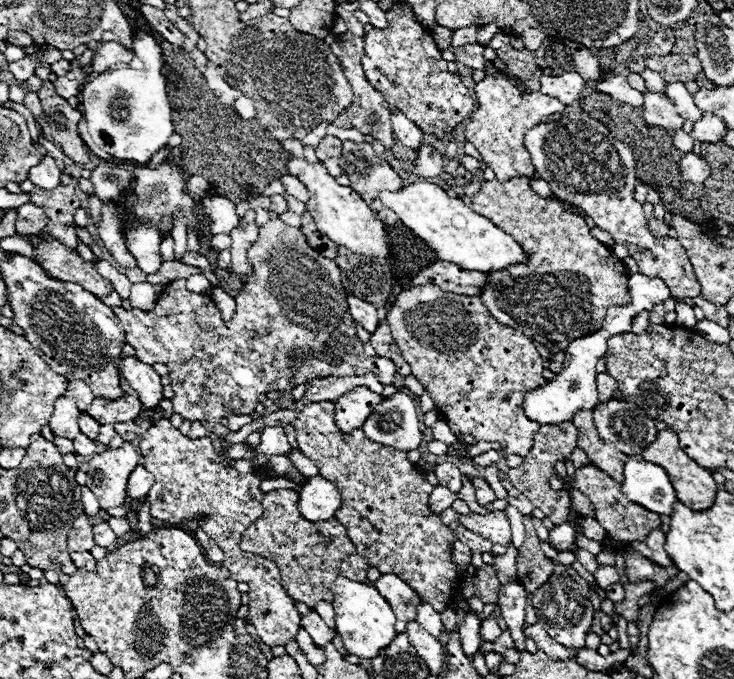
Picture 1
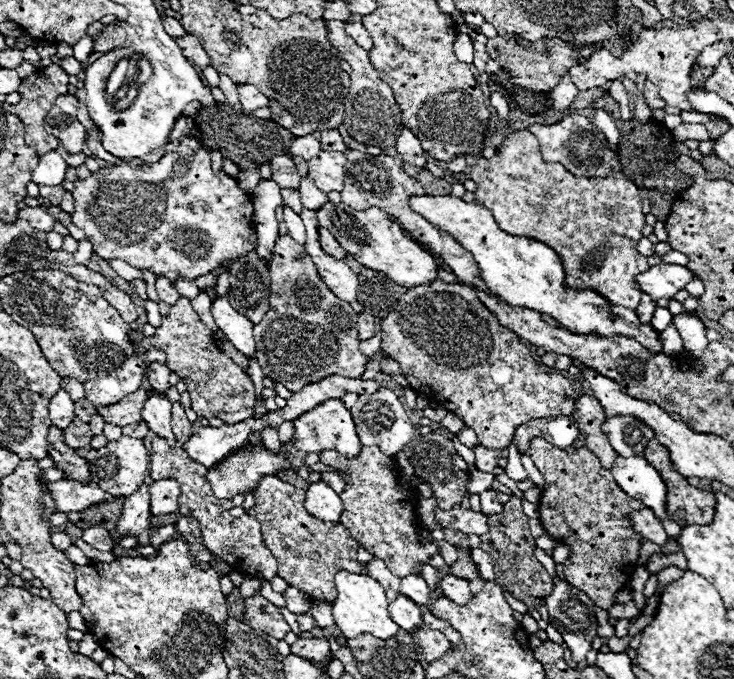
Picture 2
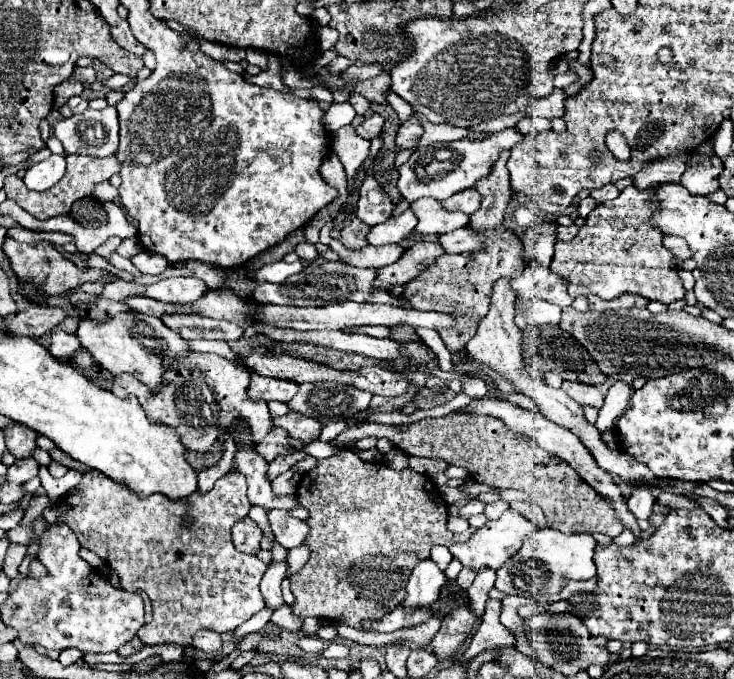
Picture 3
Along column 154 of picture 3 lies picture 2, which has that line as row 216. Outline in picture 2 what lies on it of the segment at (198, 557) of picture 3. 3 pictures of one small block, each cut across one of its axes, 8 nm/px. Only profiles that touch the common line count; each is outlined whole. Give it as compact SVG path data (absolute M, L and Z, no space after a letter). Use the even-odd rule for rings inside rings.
M516 130L498 146L490 160L484 156L478 158L470 168L470 178L476 182L474 202L488 208L504 232L542 240L562 256L566 284L570 284L570 288L598 288L610 304L622 304L626 308L636 308L640 304L642 292L634 276L650 268L646 256L636 250L642 238L644 214L640 206L640 188L622 172L612 170L606 178L574 176L560 162L544 162L538 138L532 132Z

